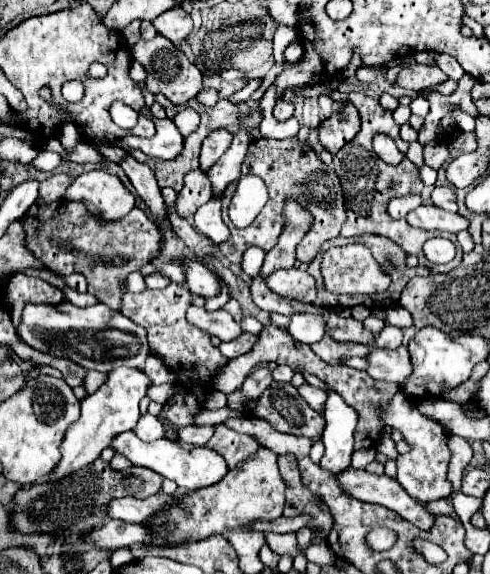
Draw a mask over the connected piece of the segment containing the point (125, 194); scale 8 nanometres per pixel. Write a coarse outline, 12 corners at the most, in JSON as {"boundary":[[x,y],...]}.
{"boundary":[[104,170],[78,176],[64,198],[118,220],[136,206],[120,178]]}

